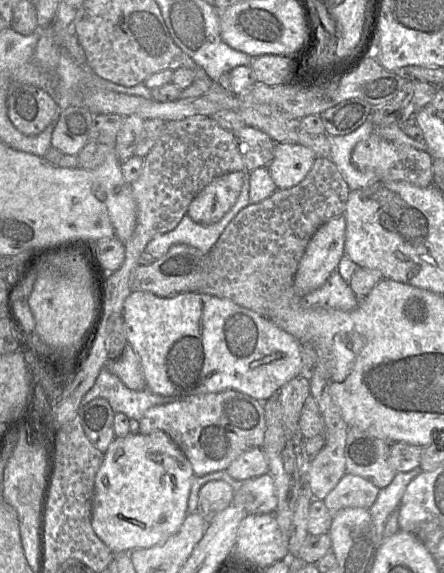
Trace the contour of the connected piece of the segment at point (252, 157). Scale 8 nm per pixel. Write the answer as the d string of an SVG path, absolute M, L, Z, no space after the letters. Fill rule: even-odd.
M244 126L233 131L233 134L248 172L267 167L271 163L276 143L266 133L254 127Z

